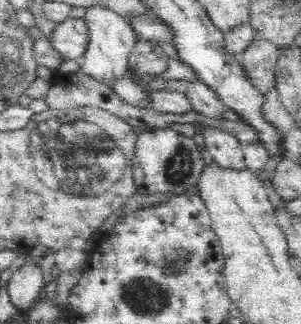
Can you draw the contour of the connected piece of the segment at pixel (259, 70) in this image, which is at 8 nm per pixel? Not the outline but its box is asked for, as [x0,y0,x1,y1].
[240,35,279,97]

